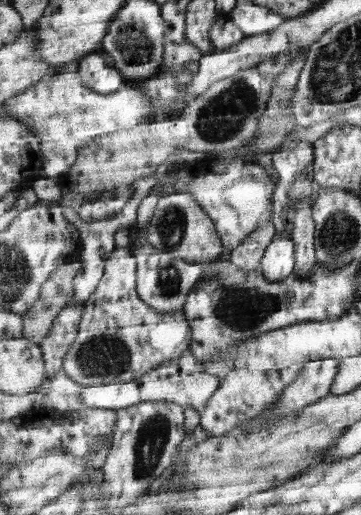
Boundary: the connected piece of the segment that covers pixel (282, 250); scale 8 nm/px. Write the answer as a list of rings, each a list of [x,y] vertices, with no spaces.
[[[277,233],[261,261],[261,273],[268,281],[284,281],[295,271],[297,256],[292,233]]]

